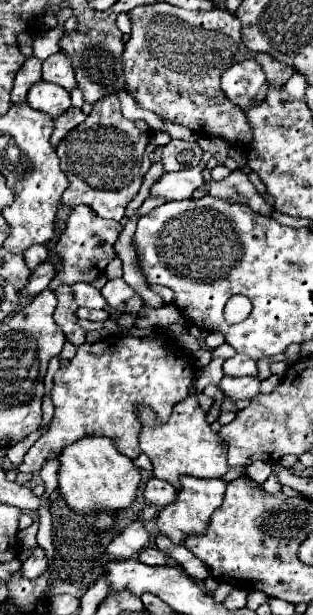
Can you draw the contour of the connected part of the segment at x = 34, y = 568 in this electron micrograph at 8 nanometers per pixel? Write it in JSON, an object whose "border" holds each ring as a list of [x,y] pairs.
{"border":[[[36,546],[32,550],[32,556],[22,564],[22,574],[28,578],[36,578],[40,576],[44,570],[48,568],[48,558],[44,554],[44,550],[40,546]]]}

